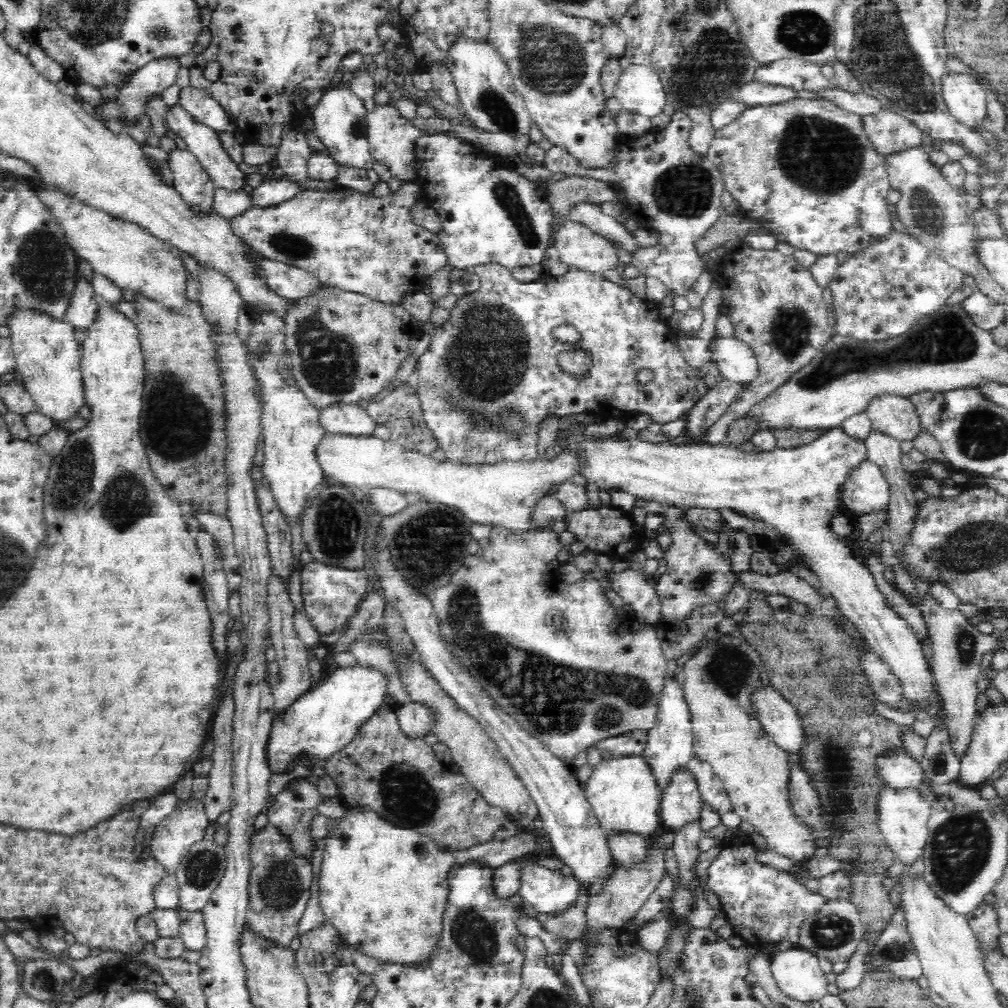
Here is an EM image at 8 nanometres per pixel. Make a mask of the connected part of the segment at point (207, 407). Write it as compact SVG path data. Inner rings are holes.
M137 293L131 302L136 312L133 326L137 328L144 365L139 431L152 472L167 496L180 502L185 508L194 509L196 514L212 512L224 516L228 504L228 479L225 478L223 467L225 402L215 364L211 337L213 332L205 323L200 305L195 300L186 298L179 309L172 309L160 301Z

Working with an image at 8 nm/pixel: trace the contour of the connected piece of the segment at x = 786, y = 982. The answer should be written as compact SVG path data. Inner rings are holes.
M792 946L769 954L771 972L781 992L803 1003L818 1001L827 993L827 979L816 953Z

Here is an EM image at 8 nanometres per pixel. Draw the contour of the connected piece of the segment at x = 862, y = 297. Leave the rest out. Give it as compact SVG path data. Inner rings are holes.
M892 229L884 236L868 243L863 249L850 253L844 264L839 264L829 288L832 291L836 334L852 337L858 342L882 342L908 332L926 315L939 311L946 300L963 286L964 273L944 262L927 249L913 235Z

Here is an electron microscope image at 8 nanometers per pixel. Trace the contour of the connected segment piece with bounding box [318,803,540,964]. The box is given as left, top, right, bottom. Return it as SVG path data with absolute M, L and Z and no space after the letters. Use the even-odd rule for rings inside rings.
M360 803L356 805L346 806L346 812L344 816L340 818L334 818L334 828L328 831L326 834L326 842L324 842L324 850L321 850L322 854L322 865L320 868L319 877L319 904L322 912L326 916L326 921L331 924L333 930L338 931L341 940L347 944L348 947L354 946L354 949L360 950L366 955L378 957L379 960L385 962L398 962L399 964L414 964L414 962L424 962L428 955L431 955L433 948L436 946L437 940L440 936L442 928L442 917L447 907L449 886L448 886L448 872L452 871L454 866L464 866L464 864L472 864L477 862L484 868L498 868L503 864L514 862L524 858L526 856L534 857L540 854L539 836L536 832L524 832L519 833L508 840L503 841L488 841L484 844L472 845L467 849L450 849L438 847L438 843L432 840L432 837L420 833L418 829L402 827L402 825L394 824L388 819L380 816L380 813L376 813L370 805L362 805Z

